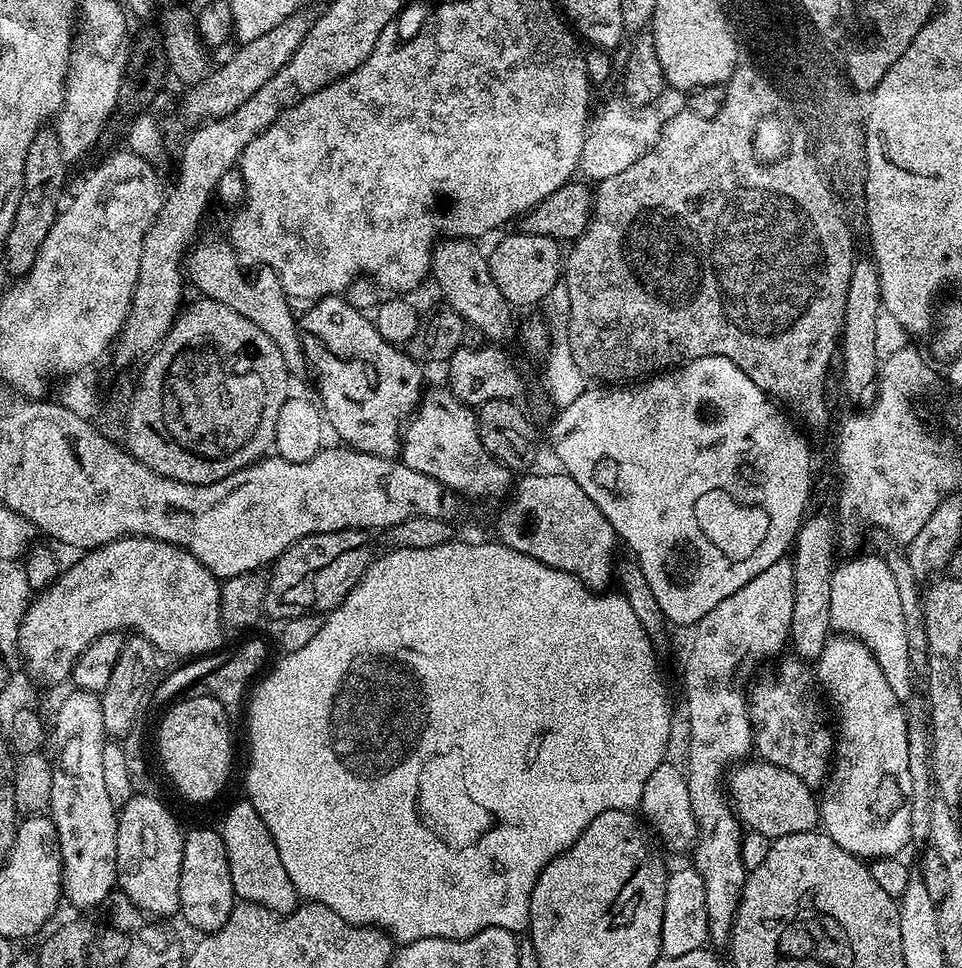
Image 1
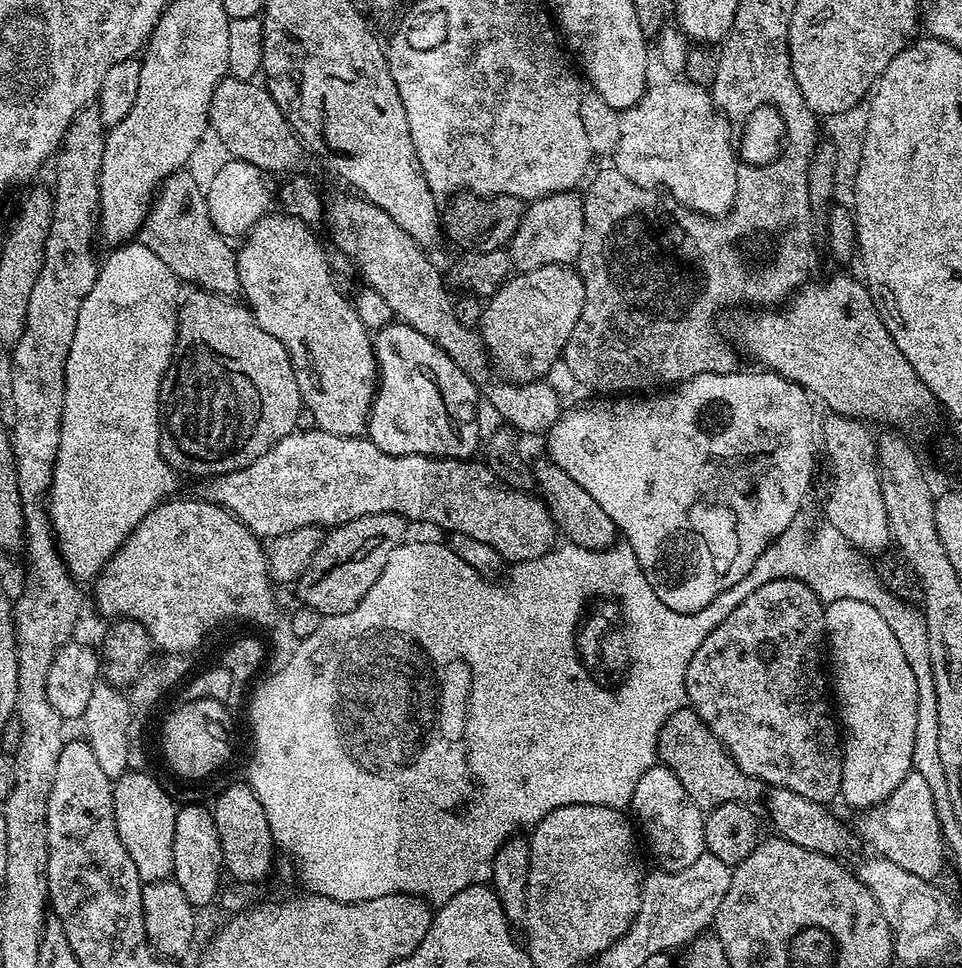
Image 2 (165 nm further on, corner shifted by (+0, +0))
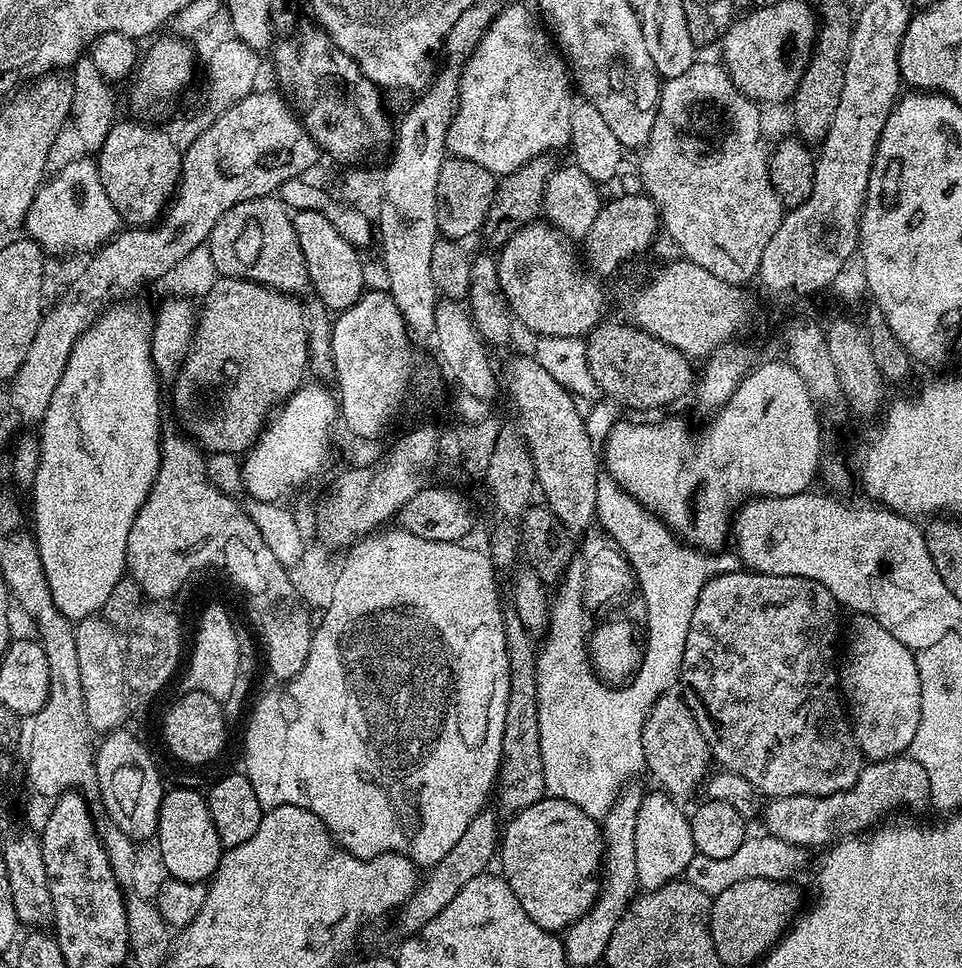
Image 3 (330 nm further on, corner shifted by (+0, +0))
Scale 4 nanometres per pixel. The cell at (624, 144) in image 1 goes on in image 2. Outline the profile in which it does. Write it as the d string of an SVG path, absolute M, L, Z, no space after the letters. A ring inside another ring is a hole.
M683 78L670 80L669 84L653 83L634 107L620 112L620 133L614 153L614 167L638 186L663 189L667 195L692 212L717 218L725 216L736 201L738 152L734 147L733 125L728 123L723 112L717 108L708 88L692 84Z

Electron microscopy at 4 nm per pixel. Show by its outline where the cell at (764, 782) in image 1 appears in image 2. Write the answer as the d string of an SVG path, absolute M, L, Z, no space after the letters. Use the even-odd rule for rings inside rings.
M691 706L679 708L677 712L670 716L666 726L662 726L656 751L659 763L664 764L670 770L674 770L674 774L678 774L678 782L682 782L682 786L686 789L686 794L690 794L690 798L701 810L711 810L722 806L723 803L753 802L752 800L758 799L759 796L761 799L762 785L760 781L746 775L737 766L734 758L722 746L720 739L708 729L706 722L702 722L702 718Z

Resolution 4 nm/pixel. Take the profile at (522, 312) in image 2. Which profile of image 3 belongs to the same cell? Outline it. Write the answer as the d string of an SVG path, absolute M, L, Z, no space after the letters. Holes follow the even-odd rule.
M646 194L640 196L616 196L612 201L601 203L594 226L584 235L582 256L587 267L597 277L605 278L616 272L635 252L644 252L652 244L656 231L661 231L662 217L656 203Z

